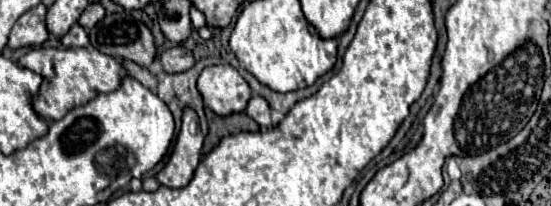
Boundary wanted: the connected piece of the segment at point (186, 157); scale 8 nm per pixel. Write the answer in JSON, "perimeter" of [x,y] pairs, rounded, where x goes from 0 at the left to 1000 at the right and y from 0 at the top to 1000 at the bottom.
{"perimeter":[[[334,529],[334,578],[330,578],[330,626],[323,646],[316,733],[309,752],[309,782],[301,811],[283,850],[290,898],[327,917],[338,908],[352,830],[363,791],[363,733],[367,733],[367,684],[370,655],[359,617],[359,558],[348,529]]]}

